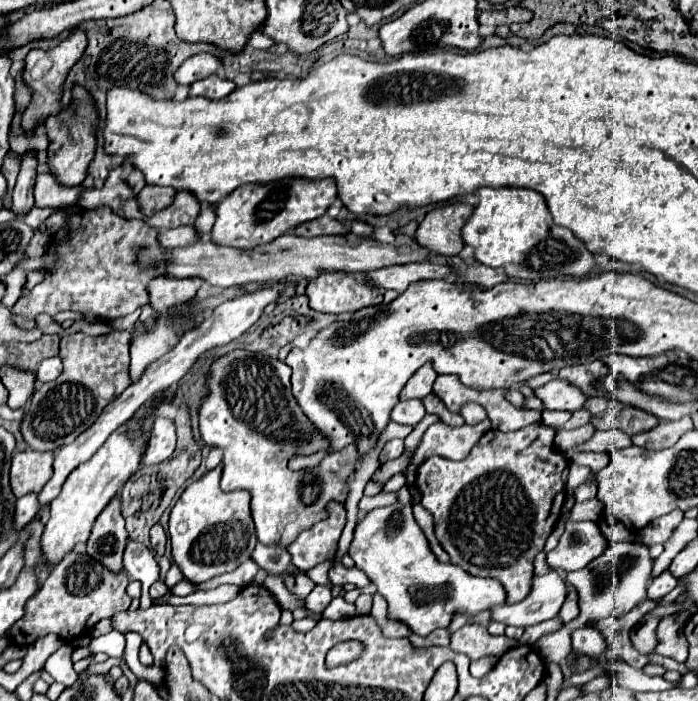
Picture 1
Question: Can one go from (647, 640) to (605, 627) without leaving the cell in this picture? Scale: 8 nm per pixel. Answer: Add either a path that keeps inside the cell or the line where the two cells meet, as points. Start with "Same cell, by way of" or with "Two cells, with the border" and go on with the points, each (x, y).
Two cells, with the border (644, 620), (631, 632), (630, 639), (633, 643), (633, 646), (641, 654), (648, 655)

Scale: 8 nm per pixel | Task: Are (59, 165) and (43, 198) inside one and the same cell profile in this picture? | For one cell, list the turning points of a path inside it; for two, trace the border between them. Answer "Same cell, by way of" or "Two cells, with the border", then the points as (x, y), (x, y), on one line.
Two cells, with the border (50, 174), (52, 177), (54, 177), (55, 180), (57, 180), (59, 184), (62, 184), (64, 187), (82, 186)

